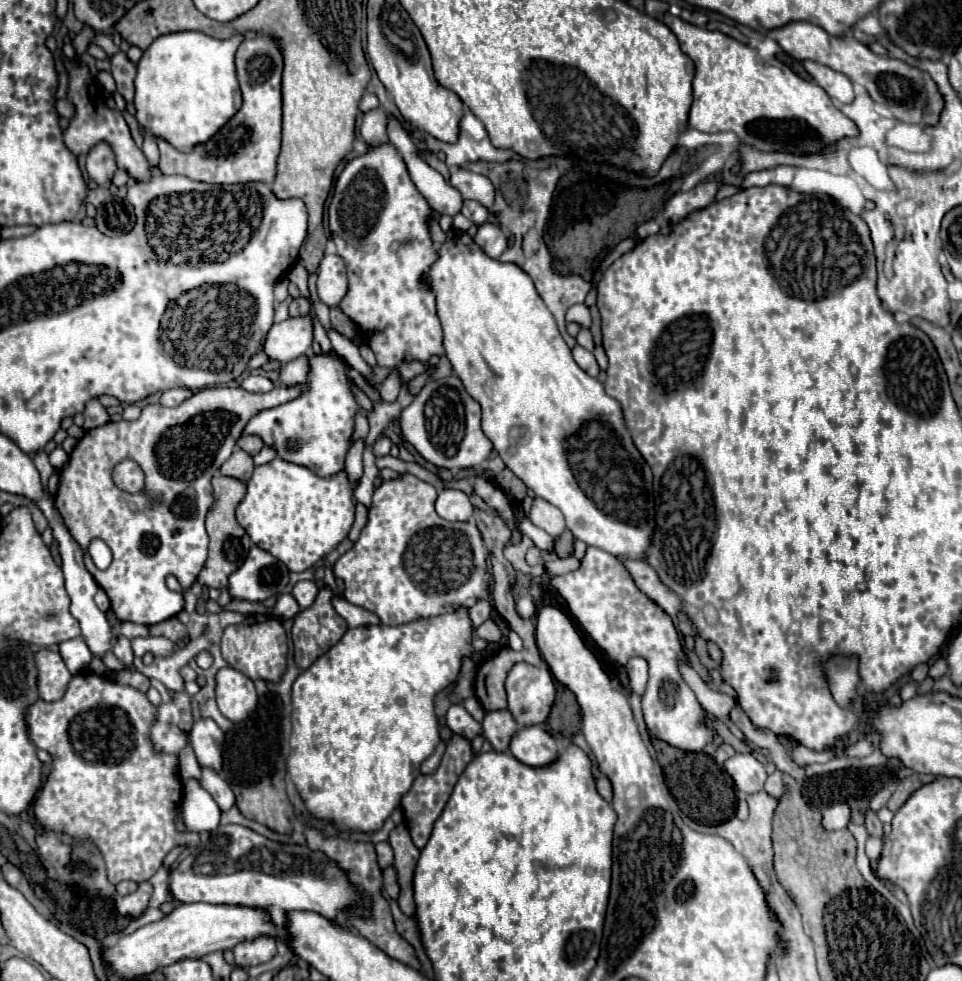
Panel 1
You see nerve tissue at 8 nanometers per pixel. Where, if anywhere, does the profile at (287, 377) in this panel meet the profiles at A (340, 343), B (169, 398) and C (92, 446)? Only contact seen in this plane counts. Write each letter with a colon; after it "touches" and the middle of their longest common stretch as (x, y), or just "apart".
A: apart
B: apart
C: touches (293, 385)

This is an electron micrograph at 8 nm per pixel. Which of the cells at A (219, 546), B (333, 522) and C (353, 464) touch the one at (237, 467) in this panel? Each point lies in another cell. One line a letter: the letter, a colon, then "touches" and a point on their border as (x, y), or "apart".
A: touches (232, 477)
B: touches (252, 474)
C: apart

